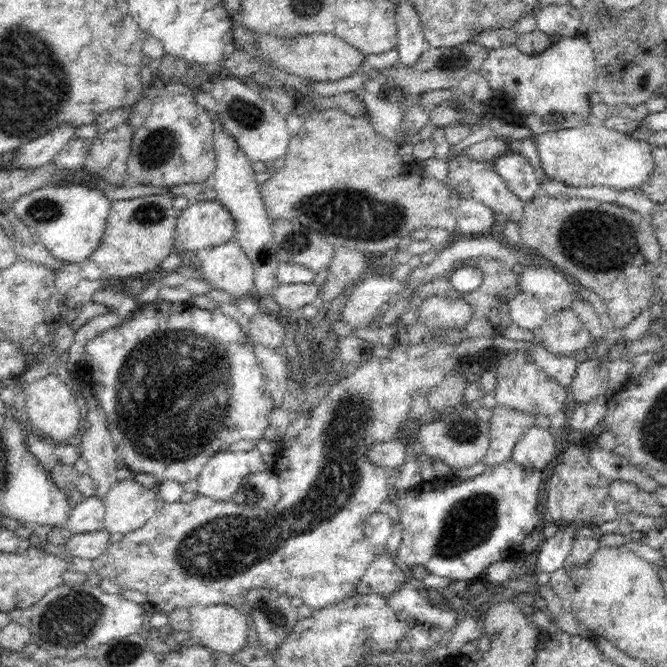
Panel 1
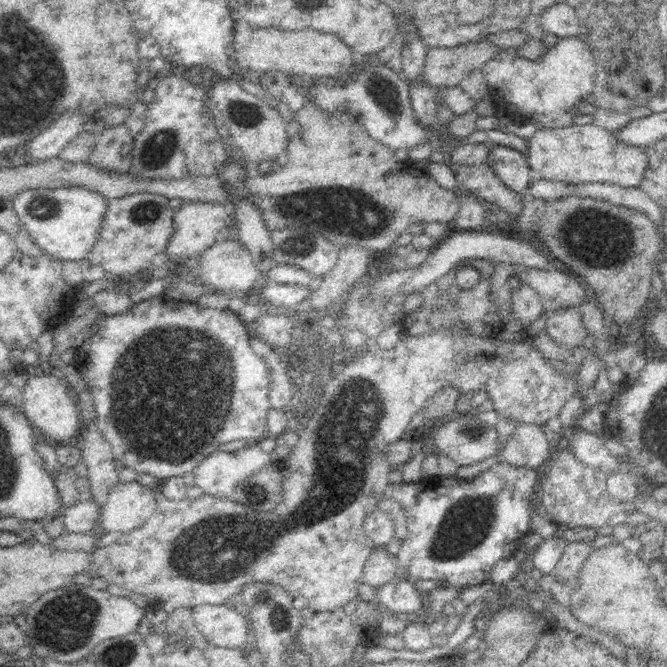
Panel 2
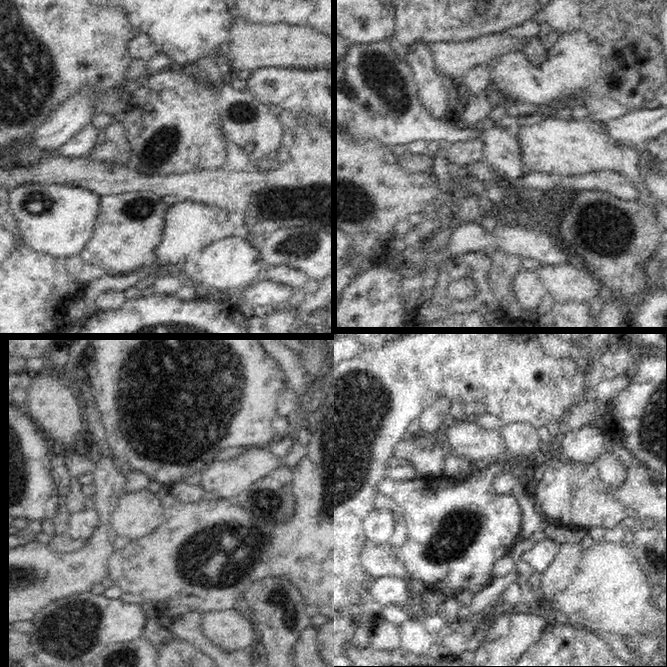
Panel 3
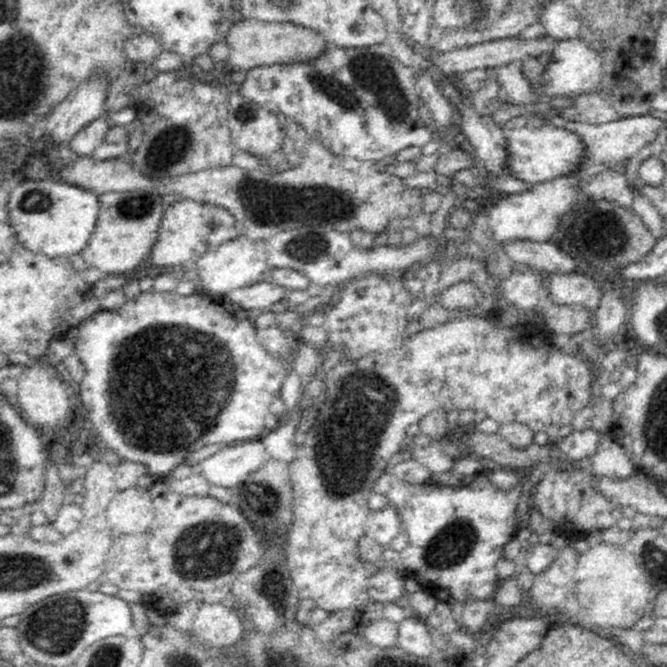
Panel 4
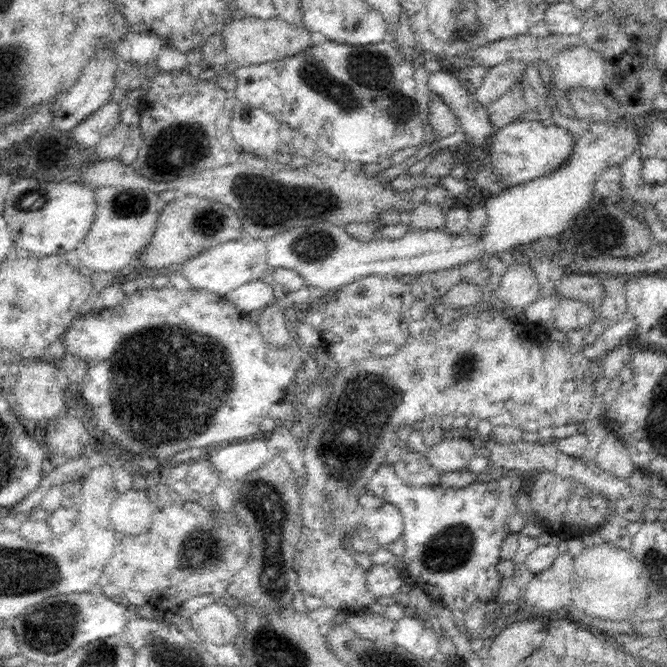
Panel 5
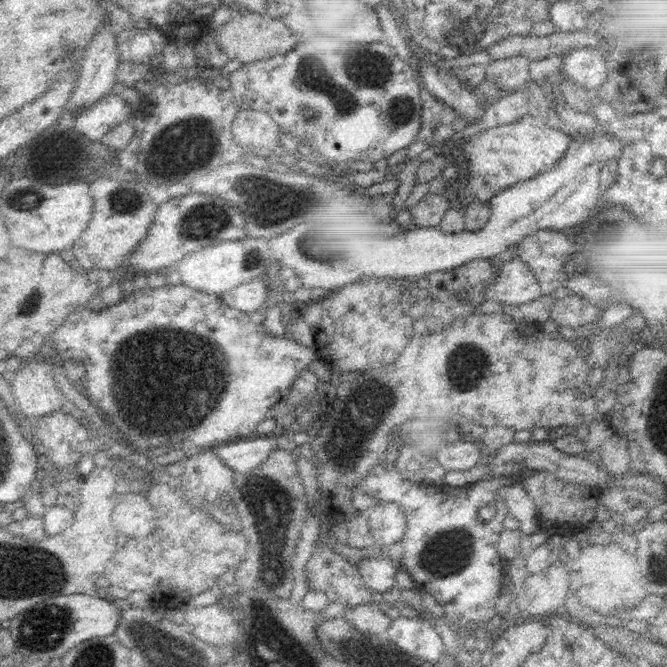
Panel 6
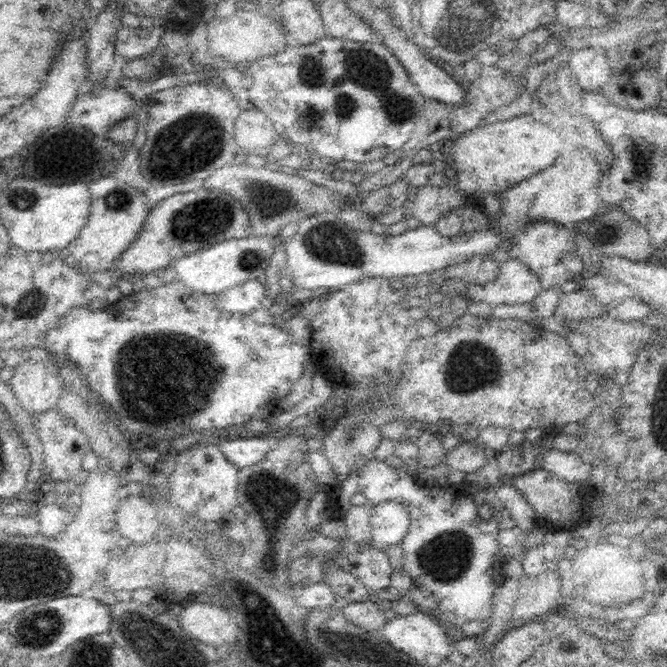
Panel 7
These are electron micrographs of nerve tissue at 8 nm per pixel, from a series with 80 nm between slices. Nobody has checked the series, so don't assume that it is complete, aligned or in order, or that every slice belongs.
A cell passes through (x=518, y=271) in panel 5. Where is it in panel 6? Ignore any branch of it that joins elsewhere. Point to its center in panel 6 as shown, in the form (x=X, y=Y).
(x=516, y=285)

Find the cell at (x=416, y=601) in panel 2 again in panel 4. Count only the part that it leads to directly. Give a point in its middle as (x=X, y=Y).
(x=388, y=586)

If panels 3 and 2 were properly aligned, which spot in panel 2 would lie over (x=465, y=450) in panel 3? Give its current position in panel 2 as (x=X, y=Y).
(x=467, y=451)

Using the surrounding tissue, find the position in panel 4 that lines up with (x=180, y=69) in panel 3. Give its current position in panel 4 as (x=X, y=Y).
(x=183, y=70)

